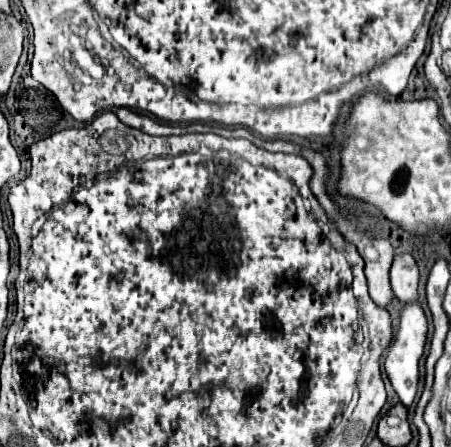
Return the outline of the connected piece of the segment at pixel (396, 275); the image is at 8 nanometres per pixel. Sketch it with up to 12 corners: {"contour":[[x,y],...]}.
{"contour":[[396,254],[390,282],[396,298],[418,302],[418,266]]}

